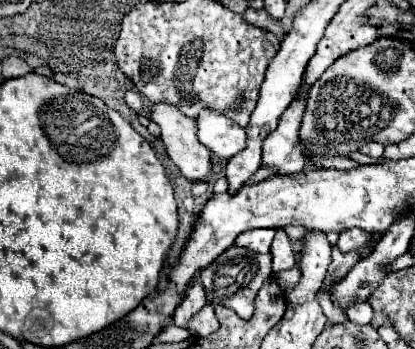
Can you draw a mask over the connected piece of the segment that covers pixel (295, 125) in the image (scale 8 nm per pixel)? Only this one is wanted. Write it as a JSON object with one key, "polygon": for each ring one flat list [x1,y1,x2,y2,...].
{"polygon":[[300,90,300,96,284,110,274,132,270,132,262,144,262,162,266,166,278,166,278,174,302,172,306,156,300,140,300,120,304,116,308,90]]}

